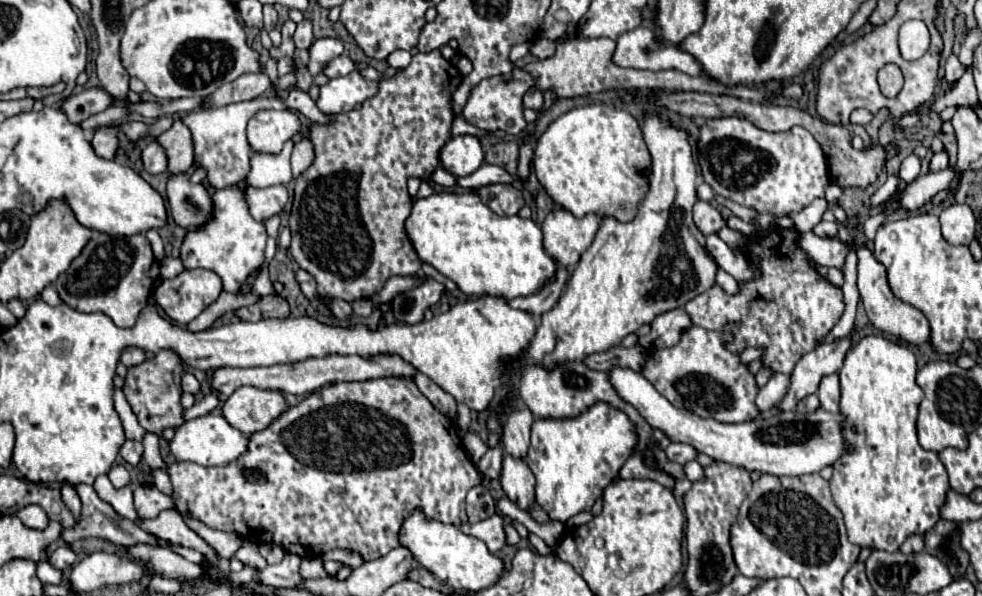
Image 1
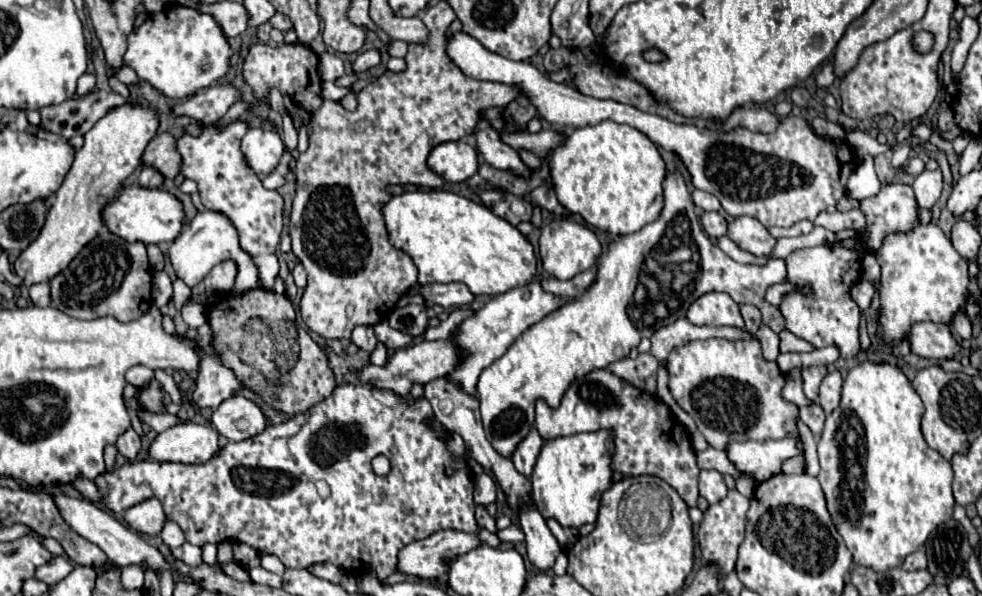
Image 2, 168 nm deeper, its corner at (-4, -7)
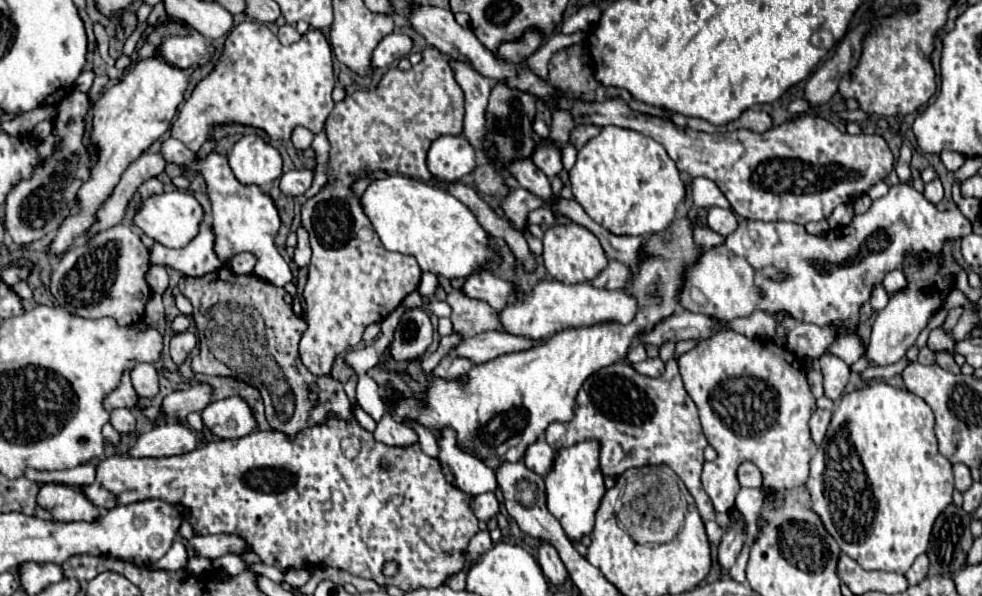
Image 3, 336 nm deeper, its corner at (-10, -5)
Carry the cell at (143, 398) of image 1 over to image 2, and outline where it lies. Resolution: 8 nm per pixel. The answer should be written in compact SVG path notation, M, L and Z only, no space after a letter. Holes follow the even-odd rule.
M153 380L147 388L141 390L139 402L143 404L143 408L147 408L149 412L165 412L163 406L163 392L161 392L161 384L157 380Z

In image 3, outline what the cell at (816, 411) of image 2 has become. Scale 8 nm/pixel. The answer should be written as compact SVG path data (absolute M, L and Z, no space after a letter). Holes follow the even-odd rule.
M817 408L809 420L809 428L811 428L811 436L815 440L815 444L821 444L827 432L827 426L831 422L831 410L821 410Z

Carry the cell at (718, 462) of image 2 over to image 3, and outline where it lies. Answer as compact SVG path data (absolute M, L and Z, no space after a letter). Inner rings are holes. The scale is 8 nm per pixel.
M741 462L737 468L737 478L741 486L747 488L761 488L761 472L757 470L757 466L753 462Z

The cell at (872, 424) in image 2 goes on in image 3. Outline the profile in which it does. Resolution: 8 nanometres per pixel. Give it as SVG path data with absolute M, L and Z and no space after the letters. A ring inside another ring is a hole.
M877 382L877 384L867 384L859 390L853 390L849 394L845 394L839 404L833 410L833 418L829 424L829 430L825 434L825 442L821 442L817 454L811 460L811 474L807 480L807 488L811 492L811 500L813 500L813 510L821 516L825 528L829 530L829 534L839 542L843 554L851 556L855 562L859 562L865 570L885 570L885 572L897 572L897 574L905 574L911 564L915 562L915 558L919 554L923 554L929 546L929 538L931 538L931 528L937 520L937 516L941 514L941 510L945 510L945 506L949 506L953 502L953 466L951 462L939 452L937 448L937 438L933 434L933 412L927 406L927 402L923 398L917 398L913 392L905 390L905 388L893 388L887 382Z

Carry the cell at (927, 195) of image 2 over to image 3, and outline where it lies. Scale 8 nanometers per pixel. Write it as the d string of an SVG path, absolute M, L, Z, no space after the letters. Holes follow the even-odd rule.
M939 178L931 180L925 184L925 198L931 202L931 204L939 204L943 200L943 184Z

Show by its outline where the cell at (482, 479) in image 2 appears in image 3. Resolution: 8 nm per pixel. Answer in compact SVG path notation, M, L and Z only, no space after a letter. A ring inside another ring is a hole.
M485 492L485 494L479 494L473 498L471 508L479 520L489 520L499 512L499 502L493 492Z

